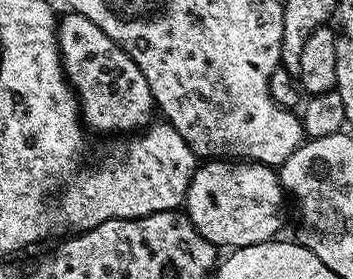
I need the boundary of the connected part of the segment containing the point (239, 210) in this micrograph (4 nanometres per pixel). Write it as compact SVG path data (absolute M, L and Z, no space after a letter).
M210 159L205 163L199 164L195 168L192 177L192 183L186 192L186 199L184 202L184 212L189 217L190 222L196 227L196 231L200 231L200 235L204 235L204 239L208 239L215 247L223 247L222 245L230 245L231 250L243 249L249 245L256 243L264 243L265 241L275 240L279 236L278 233L282 229L282 197L284 201L284 190L280 182L278 182L277 172L271 166L259 165L253 161L240 161L237 159Z

